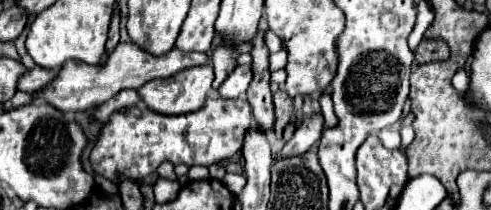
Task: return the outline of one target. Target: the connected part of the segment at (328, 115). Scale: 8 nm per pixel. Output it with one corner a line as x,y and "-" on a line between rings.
328,91
324,92
318,96
317,100
320,103
321,112
323,112
324,125
326,125
326,129
328,129
328,127
332,127
332,125
336,123
336,121
334,121
336,117
334,117
334,107
331,95

